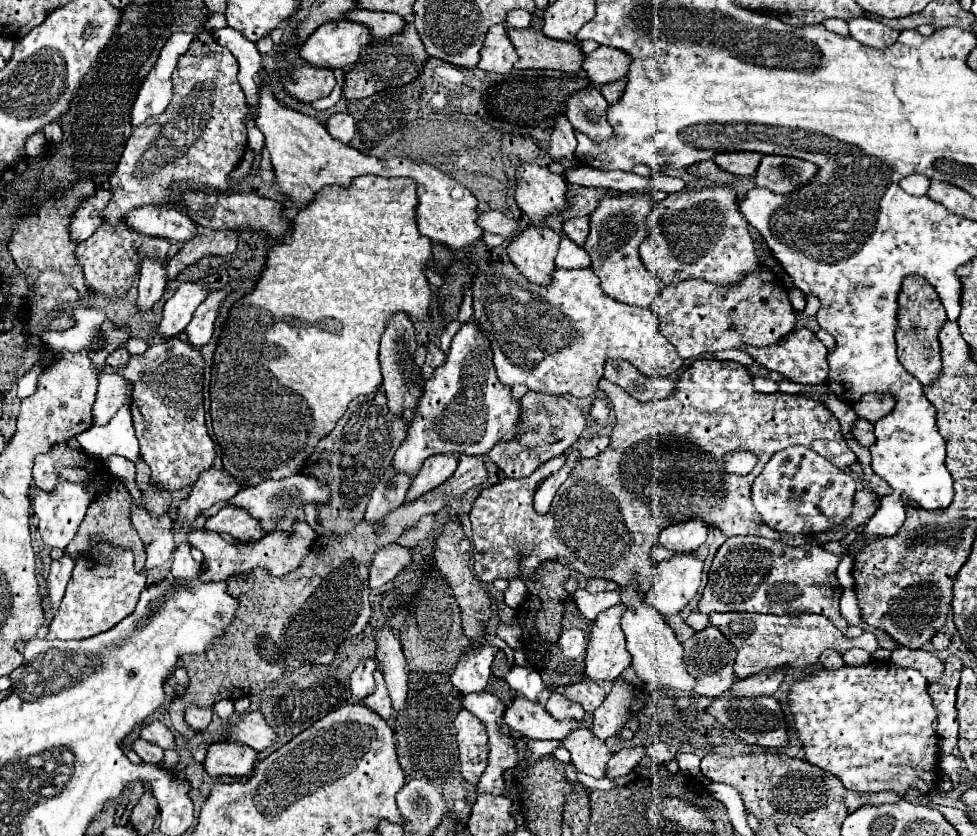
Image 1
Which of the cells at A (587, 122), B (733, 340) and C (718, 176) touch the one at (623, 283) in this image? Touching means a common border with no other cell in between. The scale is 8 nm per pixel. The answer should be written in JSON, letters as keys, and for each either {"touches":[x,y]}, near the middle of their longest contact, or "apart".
{"A":"apart","B":{"touches":[657,296]},"C":"apart"}

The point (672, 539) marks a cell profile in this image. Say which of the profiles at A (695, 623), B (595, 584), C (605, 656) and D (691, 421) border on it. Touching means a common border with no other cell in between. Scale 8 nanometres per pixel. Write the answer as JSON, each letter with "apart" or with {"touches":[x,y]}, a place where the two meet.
{"A":"apart","B":"apart","C":"apart","D":{"touches":[680,523]}}

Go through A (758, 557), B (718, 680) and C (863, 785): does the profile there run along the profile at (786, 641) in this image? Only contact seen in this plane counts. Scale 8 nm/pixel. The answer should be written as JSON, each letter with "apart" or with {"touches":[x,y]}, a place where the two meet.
{"A":{"touches":[794,614]},"B":{"touches":[733,647]},"C":{"touches":[858,665]}}

